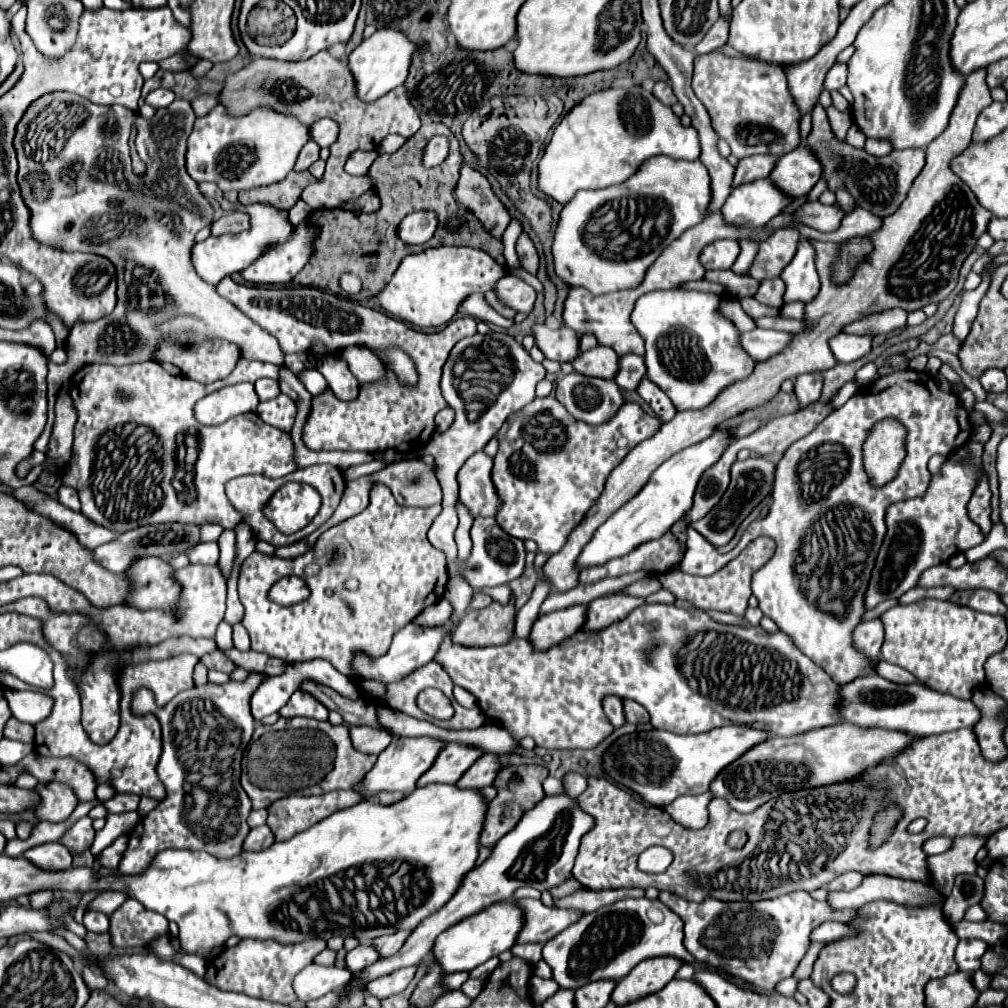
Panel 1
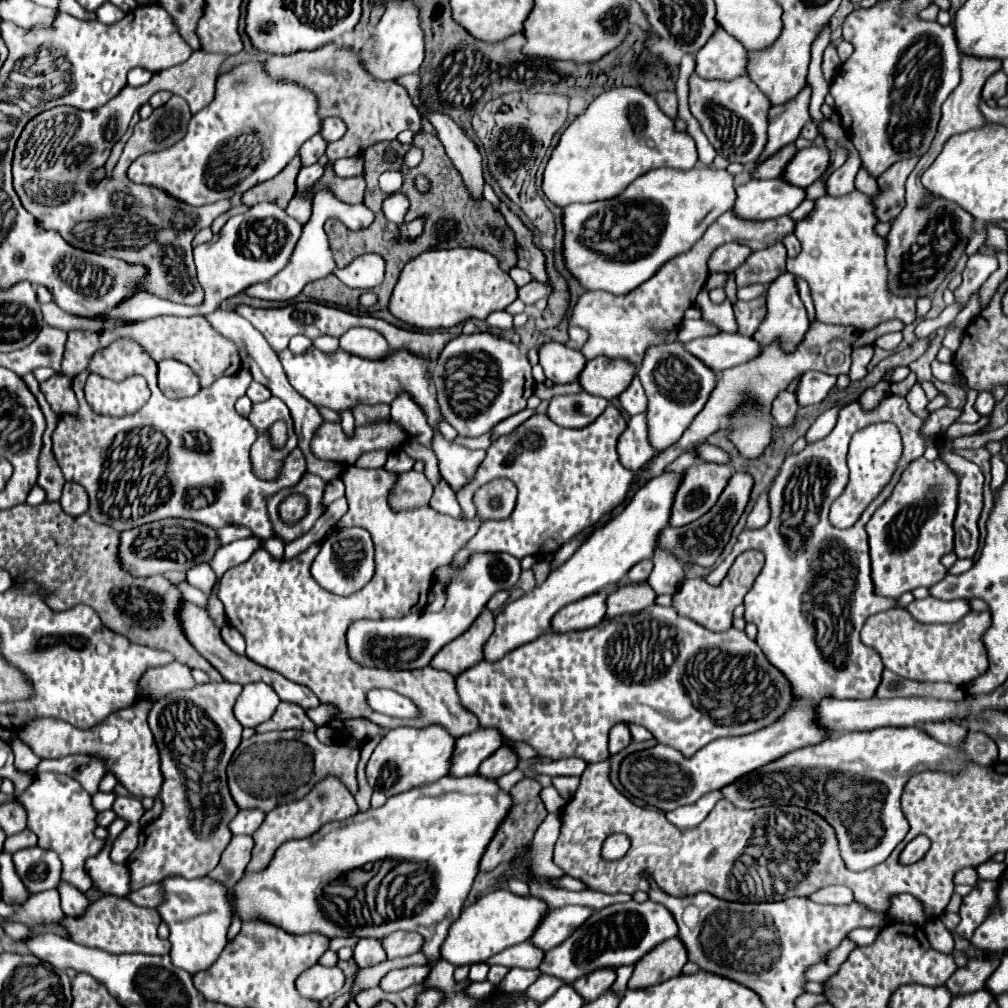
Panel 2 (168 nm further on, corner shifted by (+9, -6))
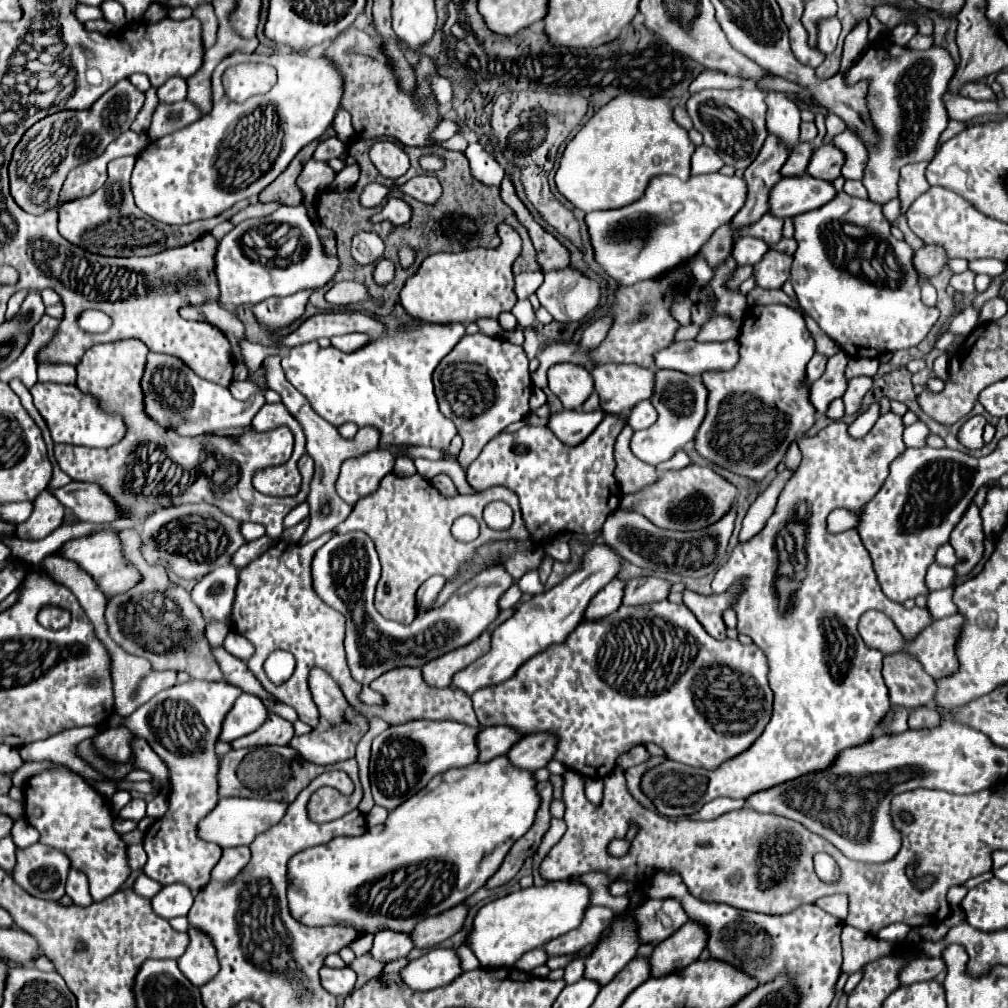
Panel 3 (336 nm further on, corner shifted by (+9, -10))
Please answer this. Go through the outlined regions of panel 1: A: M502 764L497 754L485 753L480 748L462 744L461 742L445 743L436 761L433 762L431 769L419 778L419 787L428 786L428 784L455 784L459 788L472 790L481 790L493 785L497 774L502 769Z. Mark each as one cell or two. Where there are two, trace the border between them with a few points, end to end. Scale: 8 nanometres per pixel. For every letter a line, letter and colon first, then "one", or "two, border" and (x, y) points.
A: two, border (485, 753), (469, 768), (455, 784)

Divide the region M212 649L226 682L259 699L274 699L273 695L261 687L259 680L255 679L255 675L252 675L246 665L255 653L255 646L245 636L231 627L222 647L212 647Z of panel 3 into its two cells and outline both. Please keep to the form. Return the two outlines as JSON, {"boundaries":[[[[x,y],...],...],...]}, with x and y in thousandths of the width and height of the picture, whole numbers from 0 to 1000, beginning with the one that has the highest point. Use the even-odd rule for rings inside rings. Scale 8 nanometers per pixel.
{"boundaries":[[[[230,622],[220,642],[223,643],[227,649],[233,651],[233,653],[237,653],[237,655],[242,655],[244,658],[250,653],[251,648],[253,648],[253,641]]],[[[210,642],[210,644],[224,677],[239,683],[240,687],[255,690],[257,693],[272,693],[271,689],[259,682],[257,675],[253,674],[253,670],[250,670],[242,655],[233,653],[221,642]]]]}

